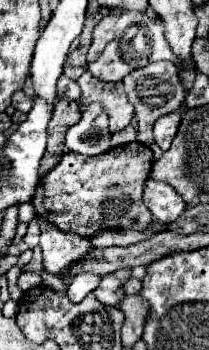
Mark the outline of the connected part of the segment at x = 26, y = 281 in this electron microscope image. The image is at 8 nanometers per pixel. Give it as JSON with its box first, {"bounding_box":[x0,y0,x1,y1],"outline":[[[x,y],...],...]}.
{"bounding_box":[18,273,42,291],"outline":[[[27,273],[20,275],[18,282],[18,286],[24,291],[28,291],[32,287],[36,287],[42,284],[42,278],[40,274],[37,273]]]}

